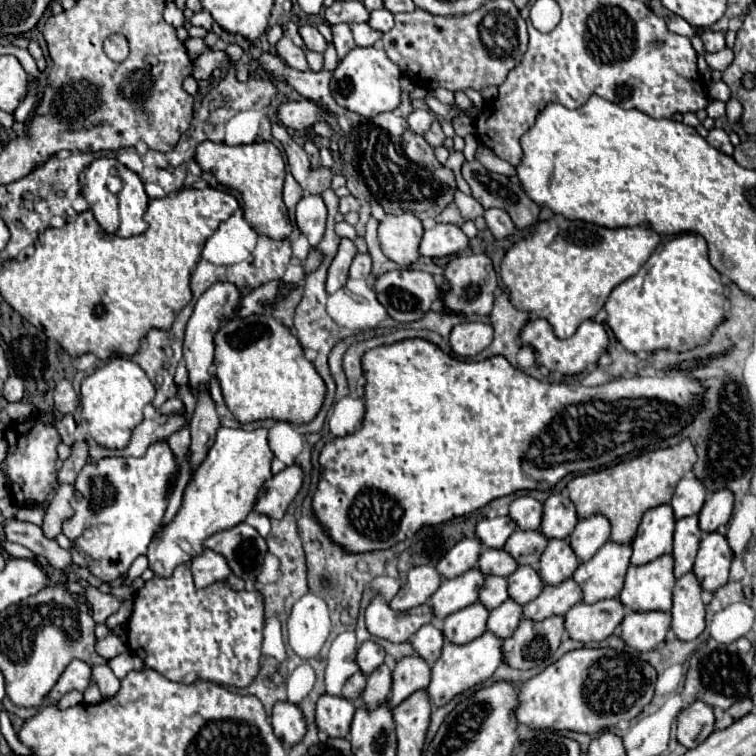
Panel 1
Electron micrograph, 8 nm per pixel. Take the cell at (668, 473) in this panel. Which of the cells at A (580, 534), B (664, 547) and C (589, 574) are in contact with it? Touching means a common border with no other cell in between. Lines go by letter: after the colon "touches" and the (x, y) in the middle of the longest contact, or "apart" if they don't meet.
A: touches (602, 516)
B: touches (642, 517)
C: touches (619, 542)

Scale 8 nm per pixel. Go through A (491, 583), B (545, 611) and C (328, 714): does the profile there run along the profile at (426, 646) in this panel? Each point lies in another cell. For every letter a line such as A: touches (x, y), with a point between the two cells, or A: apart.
A: apart
B: apart
C: apart

